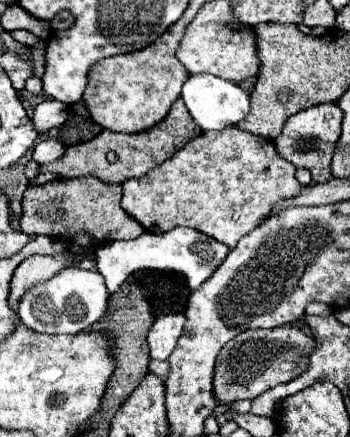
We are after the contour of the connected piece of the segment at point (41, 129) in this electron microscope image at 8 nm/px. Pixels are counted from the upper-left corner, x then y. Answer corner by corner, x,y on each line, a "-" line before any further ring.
44,100
34,108
32,124
38,134
44,134
52,128
62,126
64,120
66,120
66,106
58,100

